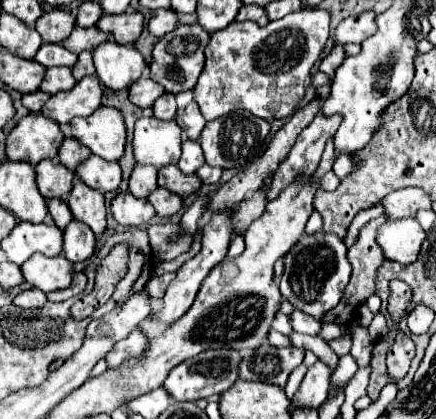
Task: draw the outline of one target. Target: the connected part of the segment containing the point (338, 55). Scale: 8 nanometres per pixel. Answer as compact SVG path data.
M334 45L334 49L332 49L332 53L320 63L320 71L324 71L326 75L330 75L330 77L334 77L334 71L344 63L344 59L346 59L346 53L344 53L344 45Z

